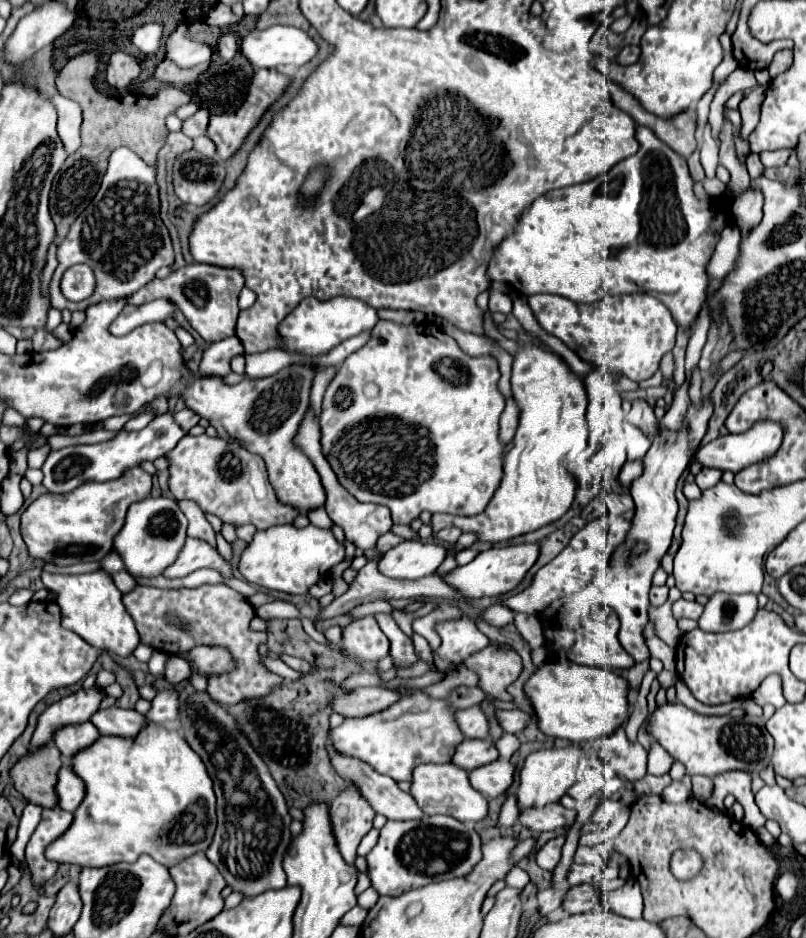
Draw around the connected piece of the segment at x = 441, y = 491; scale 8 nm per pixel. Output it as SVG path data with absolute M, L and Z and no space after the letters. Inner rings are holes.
M381 320L381 322L377 322L375 330L371 332L369 342L365 346L361 346L357 352L353 352L351 356L347 356L347 360L341 364L341 368L337 370L335 378L331 380L331 384L323 396L323 410L319 416L323 454L329 460L331 468L335 470L339 482L357 500L387 506L391 510L393 524L411 524L423 510L429 510L431 514L435 514L435 512L447 512L447 514L459 514L459 516L479 514L493 498L493 492L495 492L497 484L501 484L501 476L503 476L505 444L501 444L501 438L497 436L497 432L499 432L499 418L505 408L505 398L497 388L499 376L501 374L499 374L499 366L497 366L495 358L467 356L451 336L447 336L445 332L441 332L437 326L433 326L429 322L425 322L421 326L399 326L389 320Z

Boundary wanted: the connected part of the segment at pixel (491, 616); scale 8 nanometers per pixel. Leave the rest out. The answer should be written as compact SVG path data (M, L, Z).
M493 604L489 608L485 608L479 616L481 620L485 620L487 624L495 624L495 626L505 626L513 622L513 612L501 604Z

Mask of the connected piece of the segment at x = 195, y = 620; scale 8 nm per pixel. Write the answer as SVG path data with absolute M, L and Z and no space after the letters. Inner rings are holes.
M203 584L197 588L149 588L135 586L123 596L125 608L131 614L141 644L161 650L167 656L187 656L197 646L221 646L233 656L235 668L223 674L207 674L207 692L213 700L229 706L241 700L253 700L267 696L273 688L285 684L285 678L269 672L259 656L259 644L267 642L267 632L251 630L255 608L245 596L229 588L227 584Z

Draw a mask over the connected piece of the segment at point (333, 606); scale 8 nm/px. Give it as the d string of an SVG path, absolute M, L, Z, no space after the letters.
M367 550L365 556L369 556L369 572L361 572L359 576L355 576L353 584L349 586L349 590L335 598L329 606L323 608L321 616L325 620L329 618L335 618L335 616L341 616L341 614L349 614L355 606L359 604L367 604L367 602L373 602L373 600L391 600L391 598L417 598L417 596L445 596L445 598L461 598L457 592L453 592L445 582L441 582L437 576L425 576L425 578L419 578L419 580L393 580L393 578L387 578L387 576L381 576L381 573L377 569L377 560L381 552L379 550Z

